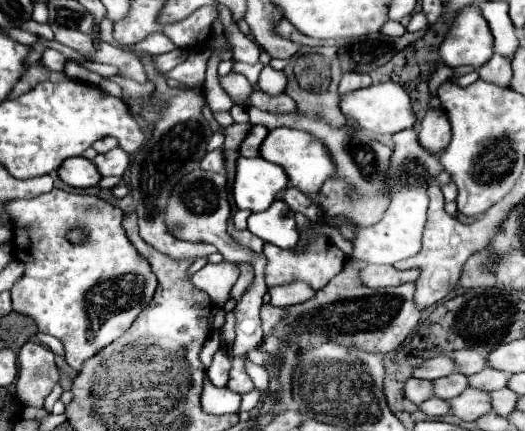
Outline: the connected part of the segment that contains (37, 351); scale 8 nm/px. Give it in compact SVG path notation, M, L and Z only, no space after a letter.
M25 343L19 351L19 377L16 396L23 405L43 407L43 399L57 383L55 355L41 343Z

